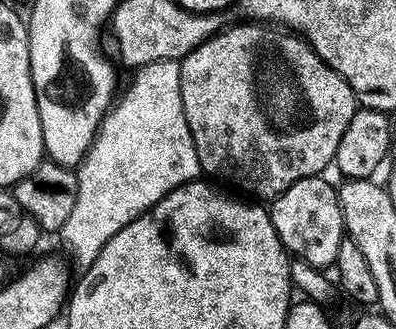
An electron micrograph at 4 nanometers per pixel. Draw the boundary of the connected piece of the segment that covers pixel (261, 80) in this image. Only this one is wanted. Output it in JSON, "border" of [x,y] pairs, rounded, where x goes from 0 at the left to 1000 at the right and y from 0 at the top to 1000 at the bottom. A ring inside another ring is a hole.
{"border":[[[609,73],[619,79],[581,76],[576,88],[538,116],[525,116],[503,146],[485,152],[470,176],[455,179],[457,195],[457,289],[462,292],[462,340],[472,353],[472,389],[482,401],[482,426],[492,438],[492,462],[503,474],[503,498],[510,520],[530,544],[561,541],[568,553],[581,553],[588,565],[601,565],[609,578],[621,578],[621,593],[649,608],[687,608],[705,599],[745,547],[803,538],[821,514],[833,514],[836,495],[851,477],[856,426],[866,426],[866,401],[876,401],[876,377],[886,377],[886,353],[907,328],[891,274],[780,143],[768,116],[737,100],[712,97],[699,85],[672,85],[659,73]],[[672,164],[679,176],[692,176],[699,188],[659,191],[657,176]]]}

